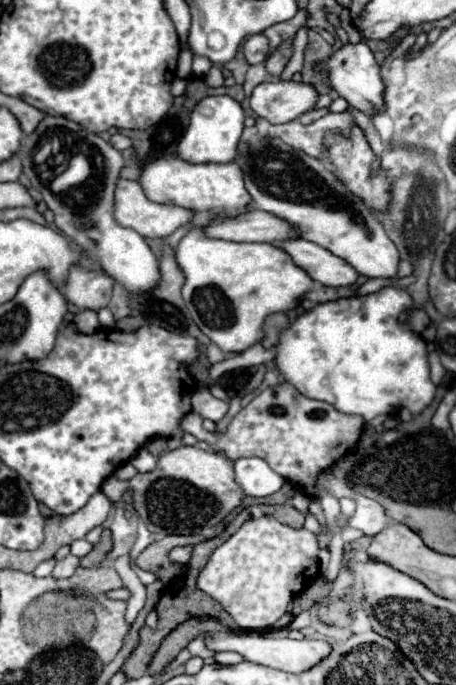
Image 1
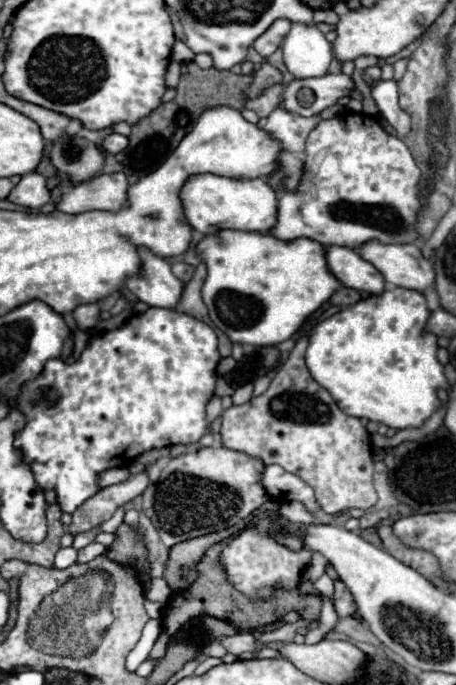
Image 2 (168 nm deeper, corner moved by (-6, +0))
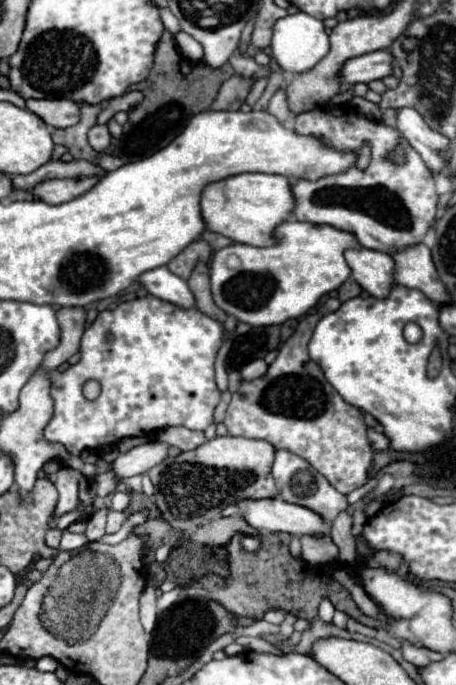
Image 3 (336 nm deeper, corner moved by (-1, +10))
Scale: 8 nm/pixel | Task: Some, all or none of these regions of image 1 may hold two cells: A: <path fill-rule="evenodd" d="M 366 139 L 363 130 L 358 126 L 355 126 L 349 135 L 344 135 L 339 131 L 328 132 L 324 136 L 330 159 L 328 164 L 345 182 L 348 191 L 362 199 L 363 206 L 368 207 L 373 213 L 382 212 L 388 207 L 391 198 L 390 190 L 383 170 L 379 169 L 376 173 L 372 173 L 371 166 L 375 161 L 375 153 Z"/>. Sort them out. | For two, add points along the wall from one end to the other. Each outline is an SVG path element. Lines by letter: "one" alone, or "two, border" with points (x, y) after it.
A: one

